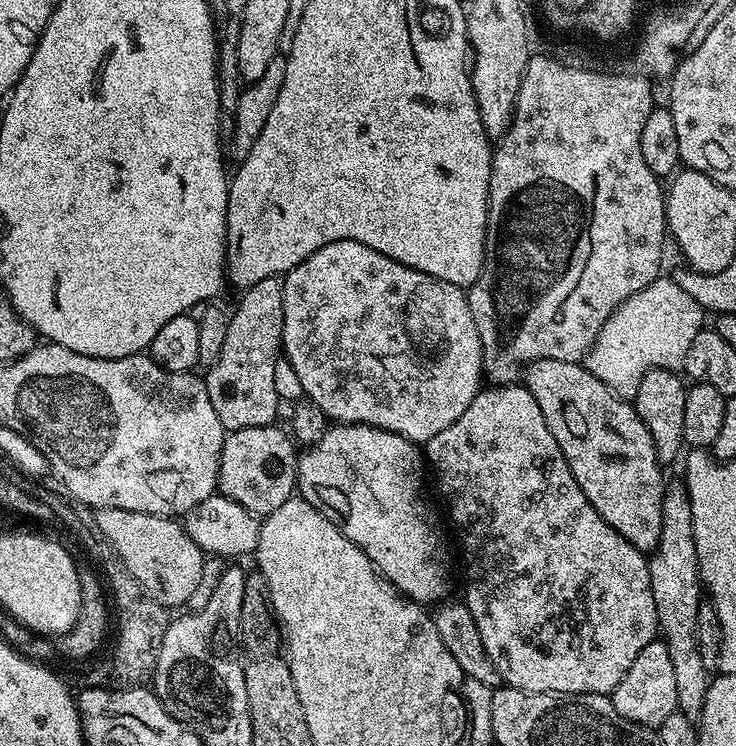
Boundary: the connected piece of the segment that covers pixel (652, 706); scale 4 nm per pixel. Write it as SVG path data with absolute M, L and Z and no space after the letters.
M663 639L653 640L650 646L642 650L642 654L638 654L638 658L634 658L622 682L618 682L616 689L610 693L610 699L619 716L641 728L659 730L662 722L677 712L678 685L674 679L674 665L670 663L670 650Z

